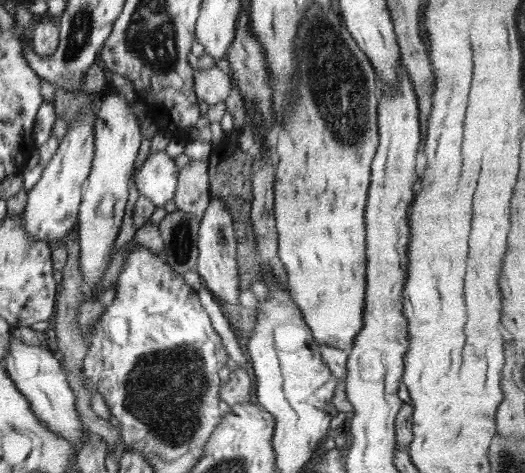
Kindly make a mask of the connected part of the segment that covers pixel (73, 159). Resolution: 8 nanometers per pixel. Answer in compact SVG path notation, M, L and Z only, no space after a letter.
M83 109L80 115L72 121L64 135L63 140L57 147L57 152L52 156L44 169L40 180L28 191L28 200L25 210L21 214L23 217L23 224L25 231L29 235L28 238L35 239L34 241L44 241L44 243L52 243L52 241L65 241L67 235L74 228L79 216L79 207L81 204L83 183L89 176L91 170L91 163L93 162L95 152L95 121L94 111L90 109Z

